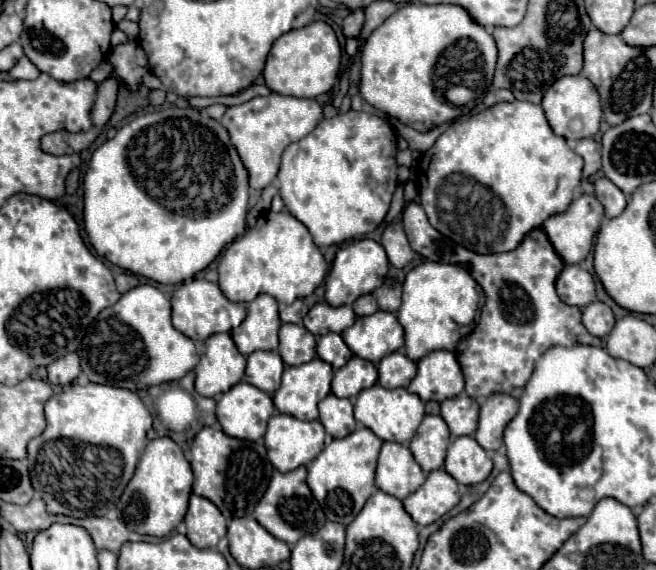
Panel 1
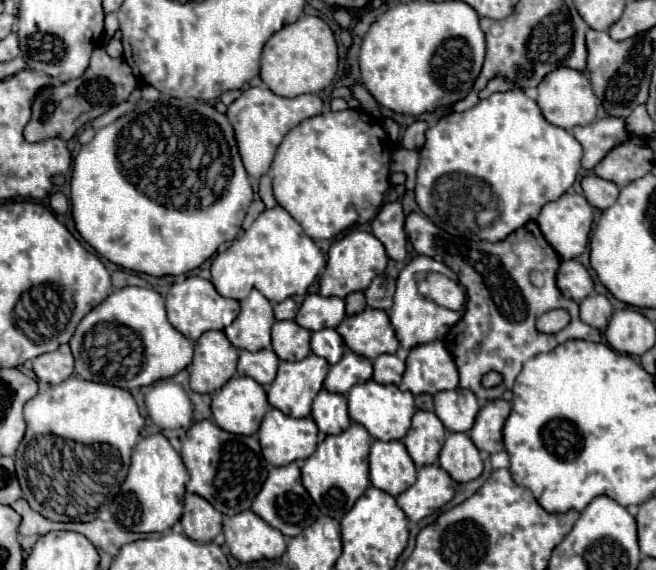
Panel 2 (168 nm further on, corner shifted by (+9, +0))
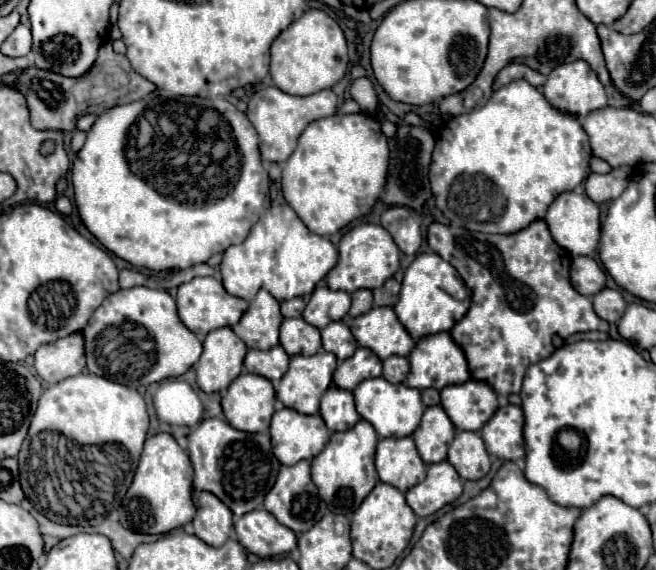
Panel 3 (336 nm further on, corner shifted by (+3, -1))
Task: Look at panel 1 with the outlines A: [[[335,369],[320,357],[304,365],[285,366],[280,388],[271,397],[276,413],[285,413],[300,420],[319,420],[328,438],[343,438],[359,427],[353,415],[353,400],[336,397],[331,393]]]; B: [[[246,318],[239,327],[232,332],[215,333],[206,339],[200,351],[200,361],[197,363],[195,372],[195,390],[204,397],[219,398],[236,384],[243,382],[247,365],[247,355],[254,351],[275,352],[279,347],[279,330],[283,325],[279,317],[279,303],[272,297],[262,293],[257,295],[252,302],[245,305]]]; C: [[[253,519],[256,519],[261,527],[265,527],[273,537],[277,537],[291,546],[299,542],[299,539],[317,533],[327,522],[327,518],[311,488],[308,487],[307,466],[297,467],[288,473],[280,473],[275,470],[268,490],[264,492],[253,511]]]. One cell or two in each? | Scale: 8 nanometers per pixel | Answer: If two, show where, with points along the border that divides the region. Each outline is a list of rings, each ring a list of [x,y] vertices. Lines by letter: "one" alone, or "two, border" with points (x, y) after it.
A: two, border (330, 393), (317, 406), (319, 419)
B: two, border (231, 332), (230, 336), (235, 346), (246, 356)
C: one

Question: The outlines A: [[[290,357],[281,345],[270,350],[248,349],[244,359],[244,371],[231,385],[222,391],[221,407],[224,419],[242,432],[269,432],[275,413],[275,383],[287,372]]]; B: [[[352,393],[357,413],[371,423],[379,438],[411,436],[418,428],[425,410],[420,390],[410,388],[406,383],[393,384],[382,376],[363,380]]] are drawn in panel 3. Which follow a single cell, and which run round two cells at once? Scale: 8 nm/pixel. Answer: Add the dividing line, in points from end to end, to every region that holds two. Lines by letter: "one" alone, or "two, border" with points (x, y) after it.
A: two, border (244, 371), (263, 375), (274, 384)
B: one

